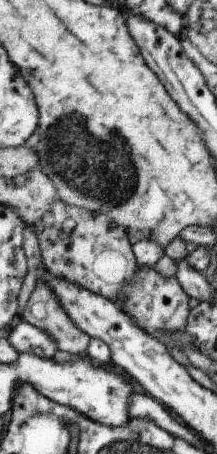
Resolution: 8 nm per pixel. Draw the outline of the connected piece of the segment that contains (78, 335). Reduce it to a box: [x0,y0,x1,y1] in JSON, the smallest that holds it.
[18,277,90,355]

